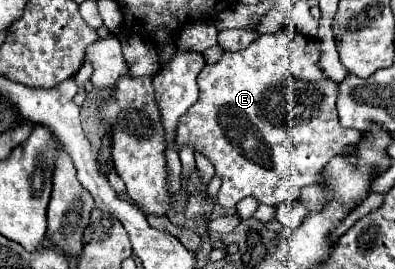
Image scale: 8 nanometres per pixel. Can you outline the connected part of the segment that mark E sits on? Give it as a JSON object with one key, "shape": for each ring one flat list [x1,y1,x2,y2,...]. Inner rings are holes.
{"shape":[[285,26,275,34,261,34,247,48,237,52,223,52,215,64,205,64,199,82,199,100,179,118,177,148,193,144,215,166,215,174,223,178,219,204,235,208,245,196,257,198,261,204,279,206,299,200,301,188,323,180,325,166,337,154,345,154,351,164,357,162,355,152,361,142,359,130,341,128,337,116,337,82,333,82,319,66,321,48,315,38,301,36,293,26]]}

